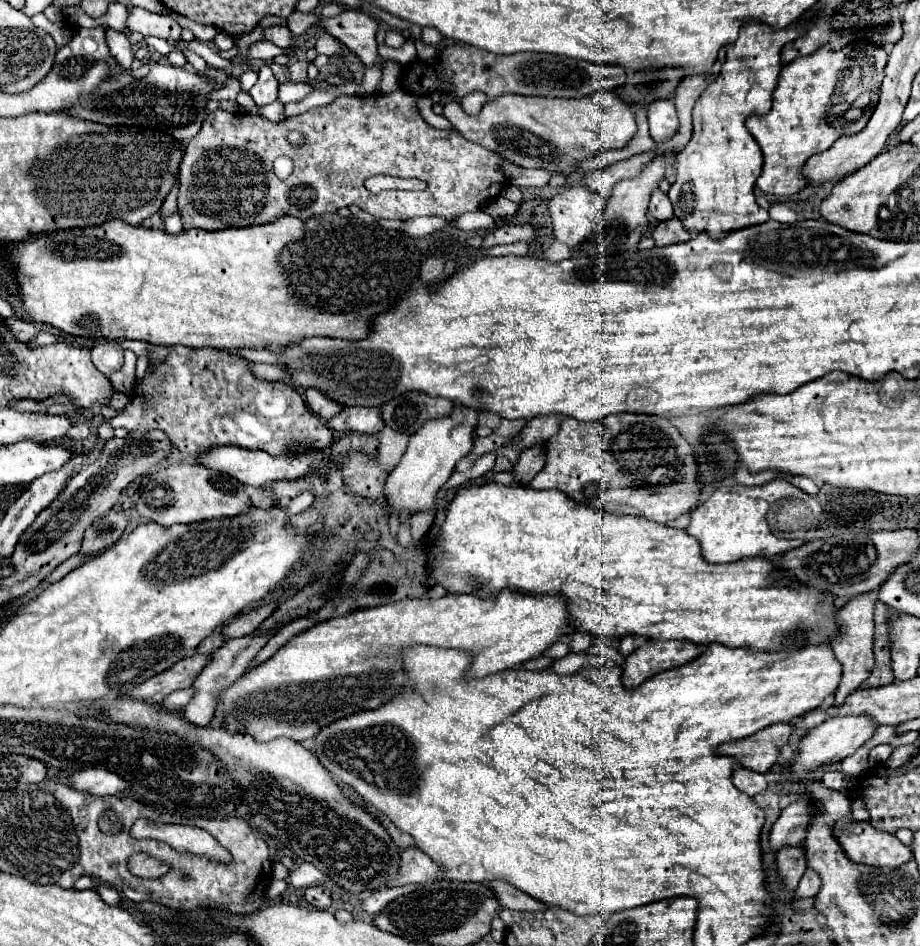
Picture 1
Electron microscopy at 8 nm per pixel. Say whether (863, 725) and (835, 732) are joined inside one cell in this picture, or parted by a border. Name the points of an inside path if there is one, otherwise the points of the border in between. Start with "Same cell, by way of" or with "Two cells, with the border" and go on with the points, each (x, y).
Same cell, by way of (848, 734)

